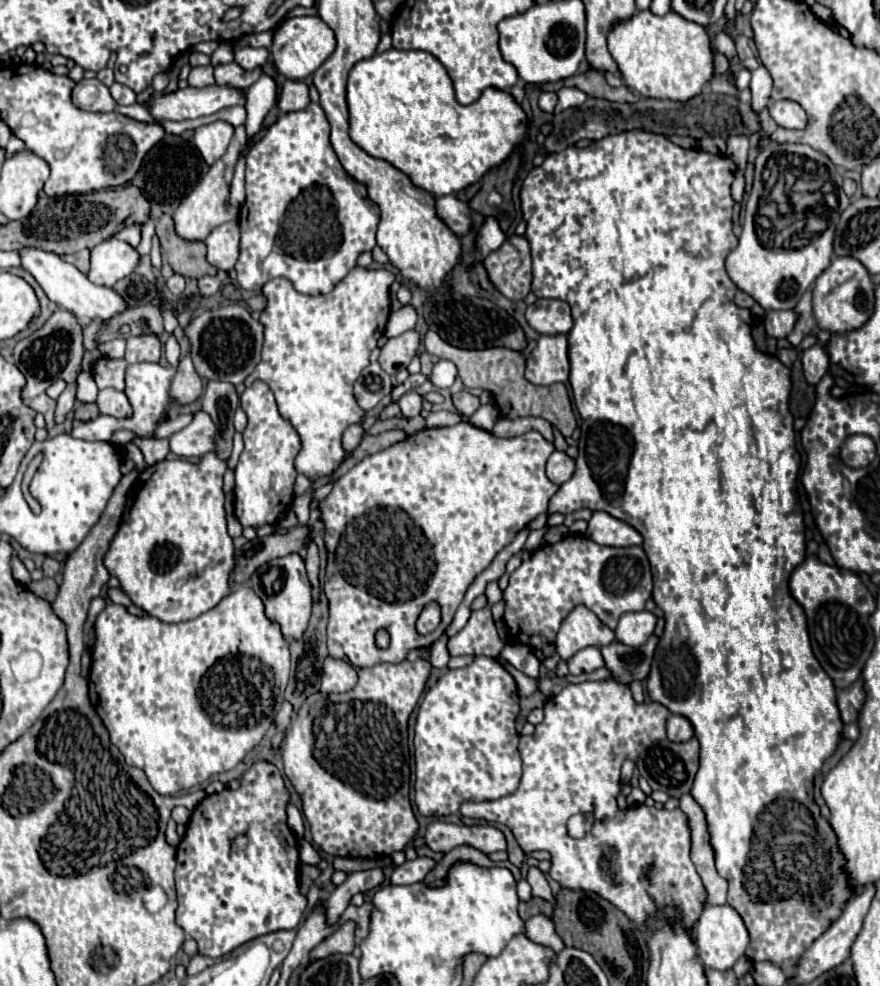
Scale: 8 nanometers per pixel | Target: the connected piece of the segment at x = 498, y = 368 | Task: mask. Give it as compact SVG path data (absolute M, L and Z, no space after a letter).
M428 330L424 334L424 348L430 356L436 356L440 360L450 360L458 366L458 376L462 378L466 388L482 388L492 392L500 412L504 418L522 418L522 416L540 416L554 424L564 438L570 438L570 434L576 428L576 418L572 412L572 402L568 396L568 390L564 384L552 384L552 386L534 386L532 382L526 382L524 368L526 358L530 350L534 348L534 340L528 342L526 352L514 352L508 348L486 348L486 350L462 350L456 346L446 344L436 332Z

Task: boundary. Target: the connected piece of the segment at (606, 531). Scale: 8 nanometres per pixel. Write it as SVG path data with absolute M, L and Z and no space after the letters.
M594 512L590 522L588 522L588 530L586 536L602 546L640 546L642 544L642 536L626 522L612 518L606 512Z

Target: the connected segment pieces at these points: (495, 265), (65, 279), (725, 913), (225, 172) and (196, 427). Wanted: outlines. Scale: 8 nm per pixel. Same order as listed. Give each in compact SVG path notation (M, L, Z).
M524 236L508 238L484 260L494 286L510 300L524 300L532 284L530 246Z
M22 248L20 258L22 258L22 268L34 276L34 280L40 284L40 288L46 292L46 296L60 308L74 312L78 318L100 316L102 320L110 320L116 314L126 310L126 302L122 300L120 294L116 294L112 288L92 284L76 266L64 262L54 252L46 252L46 250L38 250L38 248Z
M706 906L698 918L696 924L696 944L698 944L698 956L704 962L706 968L712 970L730 970L734 962L744 956L748 946L748 930L740 918L740 914L730 906Z
M240 126L240 128L236 128L226 154L210 166L210 170L202 178L202 182L190 192L190 196L174 212L174 224L176 224L178 236L182 236L184 240L204 240L210 234L210 230L216 228L218 224L238 218L238 210L228 204L228 196L230 196L230 182L232 182L234 166L236 166L236 160L242 152L244 144L246 144L246 132L244 132L244 126Z
M196 412L192 424L170 436L170 450L182 458L202 458L214 450L214 422L206 412Z

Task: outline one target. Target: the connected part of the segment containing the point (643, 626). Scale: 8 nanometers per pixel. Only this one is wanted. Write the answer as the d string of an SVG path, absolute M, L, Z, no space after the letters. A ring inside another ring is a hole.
M648 610L624 614L616 626L616 640L626 646L642 646L654 632L656 616Z

